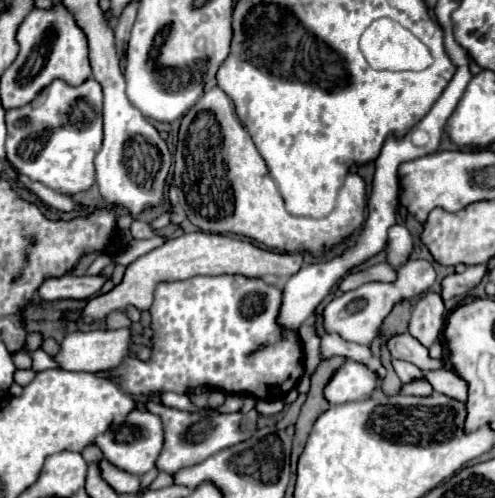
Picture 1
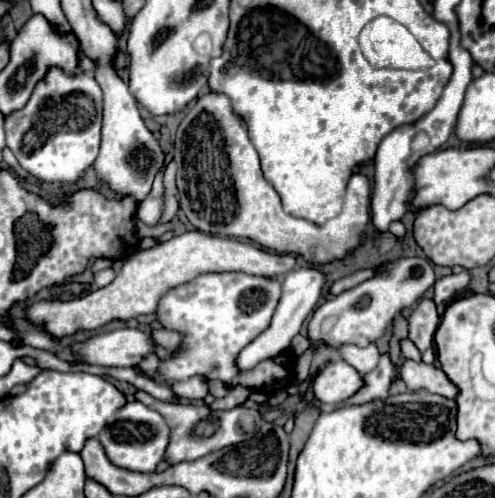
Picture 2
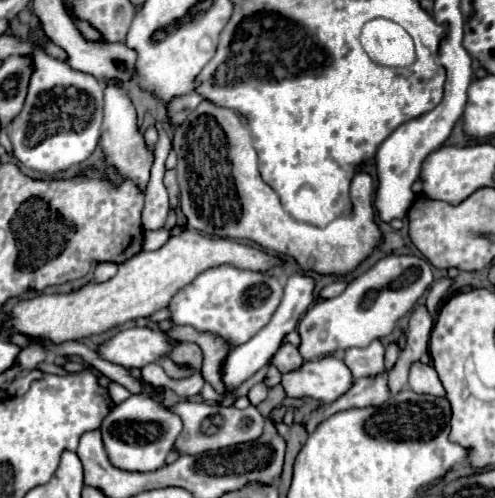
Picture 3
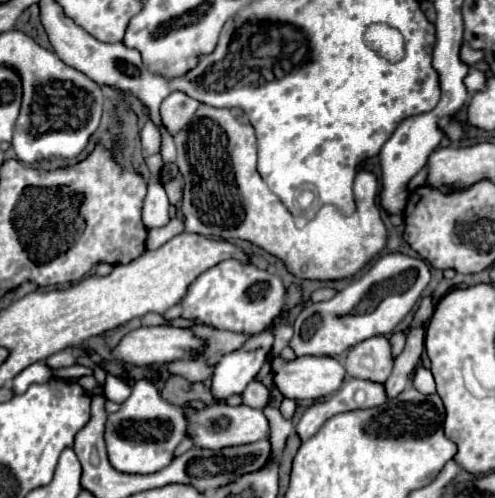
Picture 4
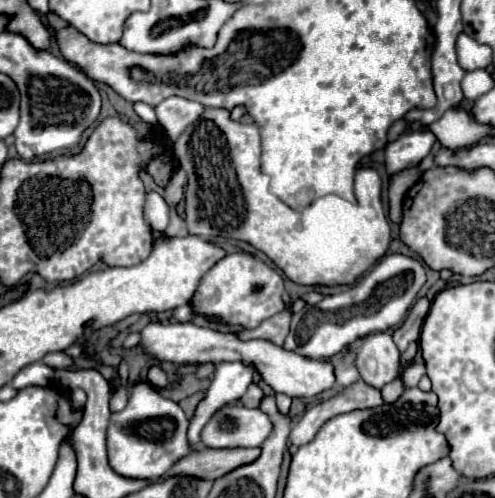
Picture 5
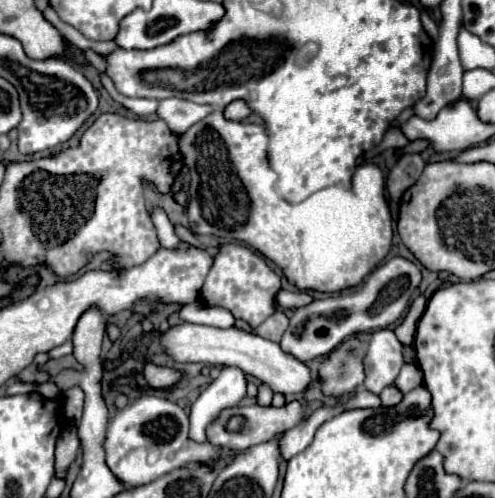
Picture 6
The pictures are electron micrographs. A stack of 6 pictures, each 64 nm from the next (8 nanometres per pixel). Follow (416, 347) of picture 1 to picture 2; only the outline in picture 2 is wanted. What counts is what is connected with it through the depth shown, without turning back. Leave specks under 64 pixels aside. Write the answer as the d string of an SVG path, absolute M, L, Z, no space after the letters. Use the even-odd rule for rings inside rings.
M408 338L400 340L400 356L402 356L402 358L408 358L408 360L414 360L414 362L422 362L420 350L418 350L418 348L414 346L414 342L408 340Z

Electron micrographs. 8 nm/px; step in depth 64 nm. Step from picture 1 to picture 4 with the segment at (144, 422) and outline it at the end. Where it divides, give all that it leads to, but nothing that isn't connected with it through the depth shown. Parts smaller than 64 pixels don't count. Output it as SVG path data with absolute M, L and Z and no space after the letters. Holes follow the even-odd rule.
M138 380L132 394L122 402L120 410L106 418L106 448L110 464L128 474L152 474L166 468L172 460L174 448L184 438L186 418L182 408L168 404L148 380Z

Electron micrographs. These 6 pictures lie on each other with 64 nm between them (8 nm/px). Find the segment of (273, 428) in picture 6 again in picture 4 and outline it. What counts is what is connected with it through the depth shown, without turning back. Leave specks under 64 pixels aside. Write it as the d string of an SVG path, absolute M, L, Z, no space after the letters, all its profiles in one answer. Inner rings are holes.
M222 402L204 406L200 410L196 408L186 408L184 416L188 420L186 436L192 436L194 446L198 448L208 448L208 450L220 450L226 446L240 446L240 444L252 444L256 440L262 440L270 426L262 410L250 408L250 406L228 406Z

